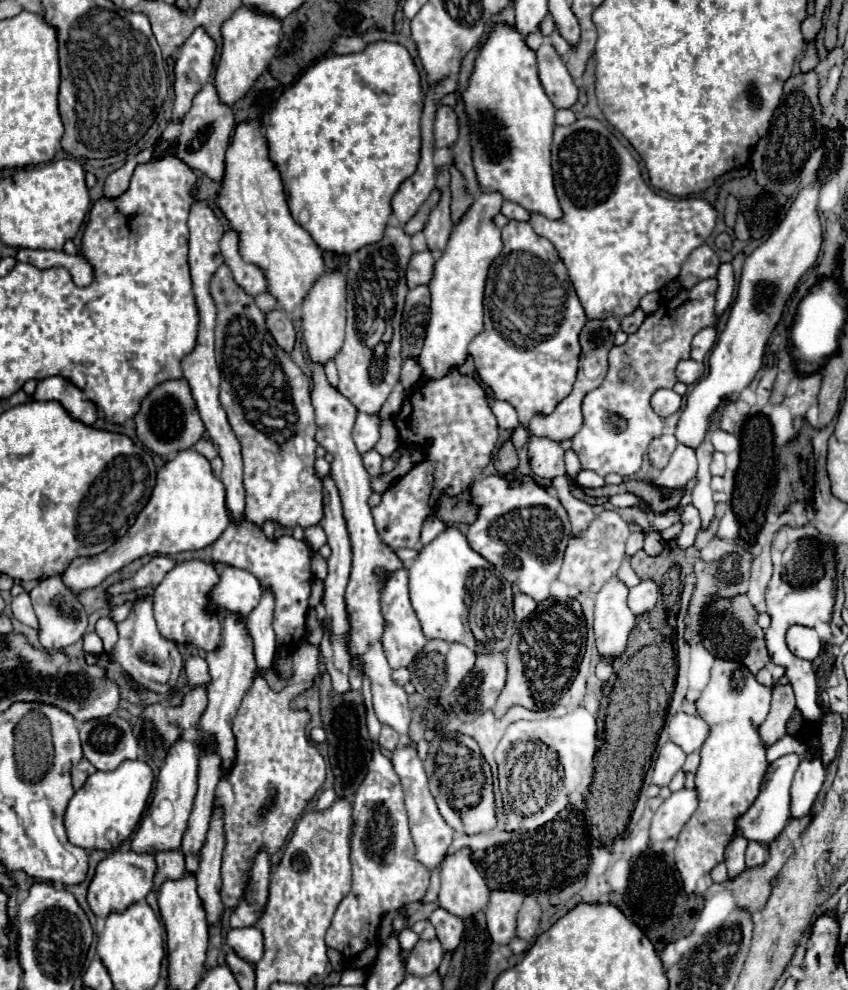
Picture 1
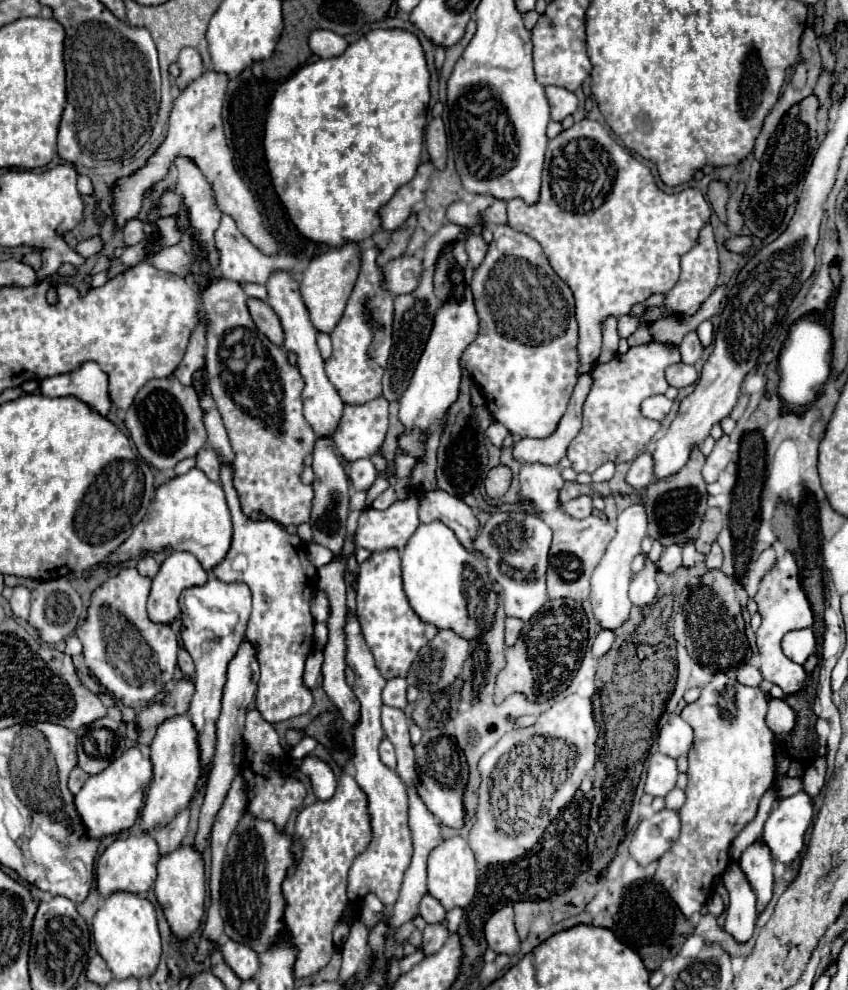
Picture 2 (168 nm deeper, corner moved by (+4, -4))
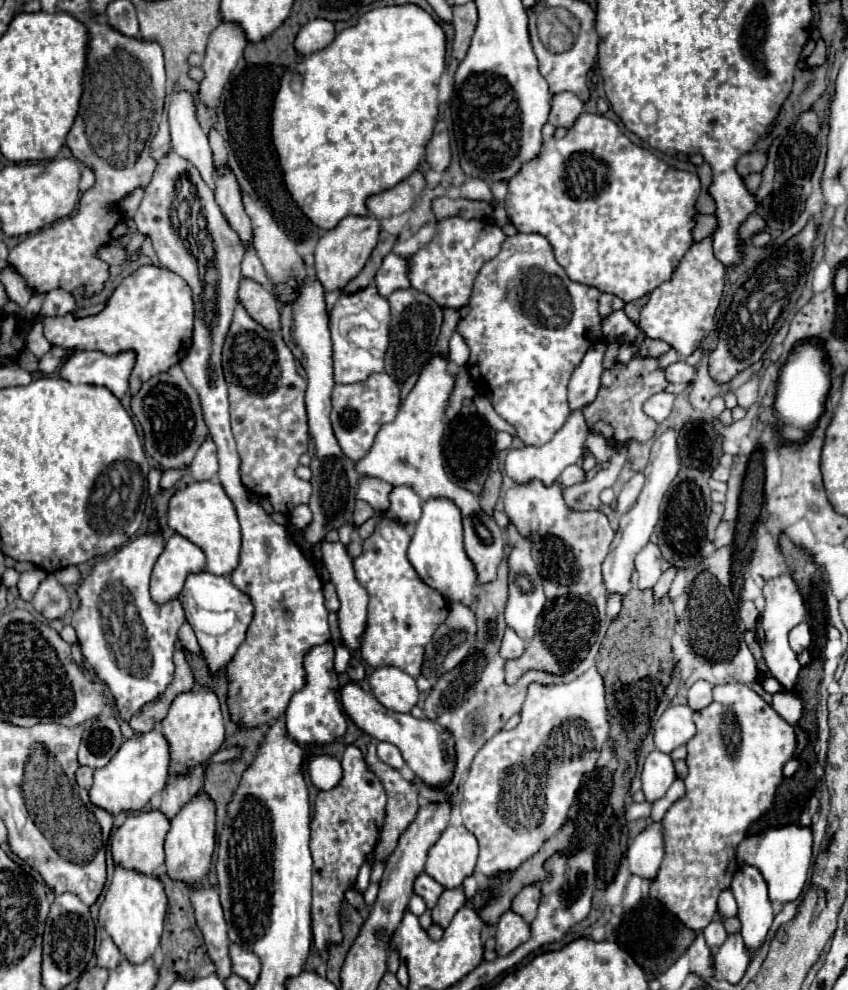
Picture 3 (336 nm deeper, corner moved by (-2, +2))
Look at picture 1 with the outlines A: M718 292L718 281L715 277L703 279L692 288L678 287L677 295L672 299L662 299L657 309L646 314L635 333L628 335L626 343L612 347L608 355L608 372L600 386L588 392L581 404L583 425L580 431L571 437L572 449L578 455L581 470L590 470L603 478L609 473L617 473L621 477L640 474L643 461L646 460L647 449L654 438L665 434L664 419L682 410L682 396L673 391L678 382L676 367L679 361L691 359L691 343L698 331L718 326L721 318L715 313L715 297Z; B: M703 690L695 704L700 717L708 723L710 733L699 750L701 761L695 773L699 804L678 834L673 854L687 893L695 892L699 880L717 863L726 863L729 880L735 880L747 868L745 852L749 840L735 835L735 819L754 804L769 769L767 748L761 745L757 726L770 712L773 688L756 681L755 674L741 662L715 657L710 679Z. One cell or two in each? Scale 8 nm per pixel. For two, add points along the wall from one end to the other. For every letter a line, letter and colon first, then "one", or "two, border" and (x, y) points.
A: two, border (672, 388), (659, 388), (650, 397), (651, 408), (663, 420)
B: two, border (735, 836), (724, 849), (723, 861)

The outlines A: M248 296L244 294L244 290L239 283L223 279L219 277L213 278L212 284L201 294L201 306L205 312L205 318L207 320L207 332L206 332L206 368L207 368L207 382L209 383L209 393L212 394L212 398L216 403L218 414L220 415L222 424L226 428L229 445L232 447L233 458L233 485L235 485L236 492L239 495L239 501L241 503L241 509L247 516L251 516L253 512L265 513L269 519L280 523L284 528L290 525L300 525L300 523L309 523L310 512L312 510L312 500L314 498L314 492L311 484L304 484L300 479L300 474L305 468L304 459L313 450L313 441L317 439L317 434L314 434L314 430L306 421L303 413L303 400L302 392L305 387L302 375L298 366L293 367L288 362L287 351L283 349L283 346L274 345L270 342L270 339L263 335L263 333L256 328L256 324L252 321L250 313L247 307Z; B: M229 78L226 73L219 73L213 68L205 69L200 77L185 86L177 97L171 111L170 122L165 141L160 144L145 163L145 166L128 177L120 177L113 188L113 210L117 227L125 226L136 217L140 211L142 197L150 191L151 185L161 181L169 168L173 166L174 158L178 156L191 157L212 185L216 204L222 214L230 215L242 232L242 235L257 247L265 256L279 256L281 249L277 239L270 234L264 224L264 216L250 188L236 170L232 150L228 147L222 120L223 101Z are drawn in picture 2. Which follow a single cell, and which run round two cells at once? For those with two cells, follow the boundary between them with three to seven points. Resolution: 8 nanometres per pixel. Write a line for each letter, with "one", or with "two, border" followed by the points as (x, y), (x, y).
A: one
B: one

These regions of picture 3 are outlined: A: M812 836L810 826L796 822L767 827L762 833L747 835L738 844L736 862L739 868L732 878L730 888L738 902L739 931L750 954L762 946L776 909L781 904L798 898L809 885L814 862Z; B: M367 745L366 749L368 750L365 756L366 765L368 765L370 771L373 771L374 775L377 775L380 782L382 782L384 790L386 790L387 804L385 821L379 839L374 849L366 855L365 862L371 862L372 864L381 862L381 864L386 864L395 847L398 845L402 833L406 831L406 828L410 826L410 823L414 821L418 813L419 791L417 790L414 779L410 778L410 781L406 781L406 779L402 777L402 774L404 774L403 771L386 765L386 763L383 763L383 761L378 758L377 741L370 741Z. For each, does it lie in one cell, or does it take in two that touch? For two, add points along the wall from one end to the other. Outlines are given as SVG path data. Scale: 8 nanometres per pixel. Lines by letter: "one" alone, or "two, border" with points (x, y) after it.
A: two, border (739, 866), (750, 864), (759, 870), (765, 880), (767, 895), (776, 908)
B: one

